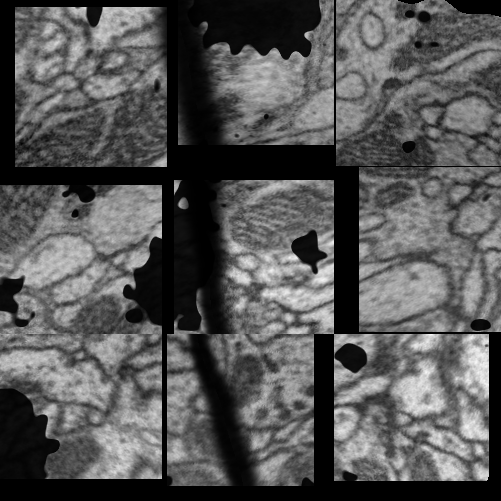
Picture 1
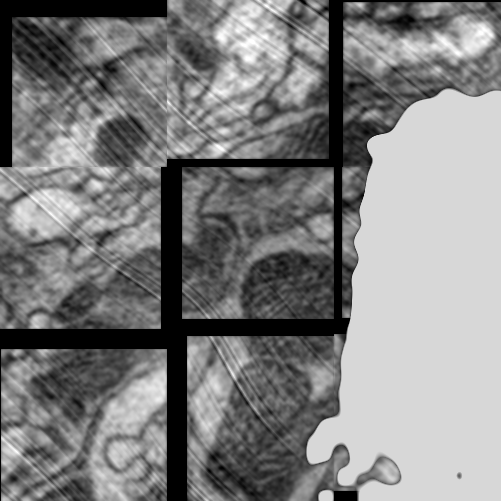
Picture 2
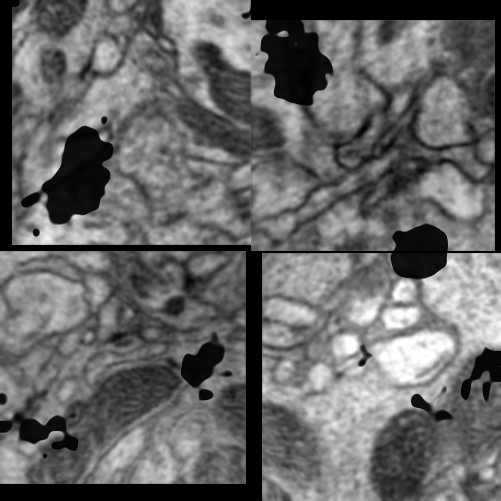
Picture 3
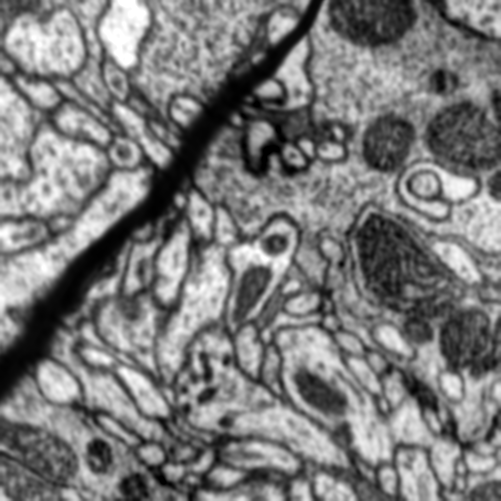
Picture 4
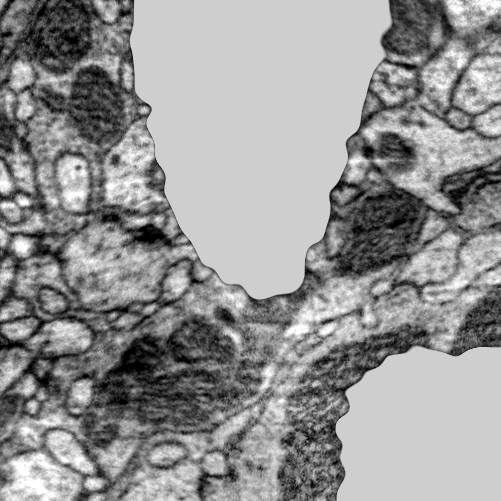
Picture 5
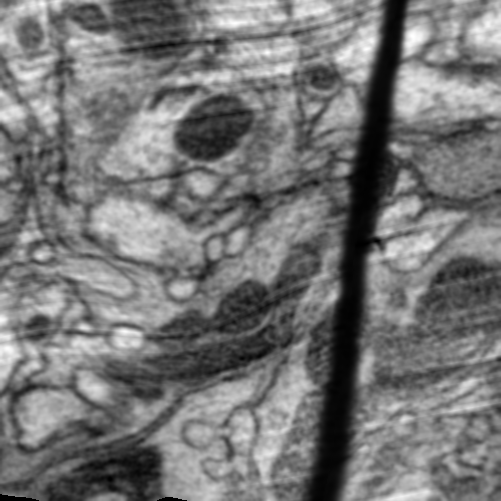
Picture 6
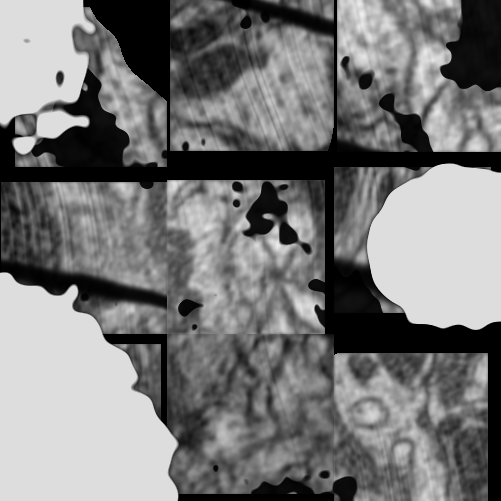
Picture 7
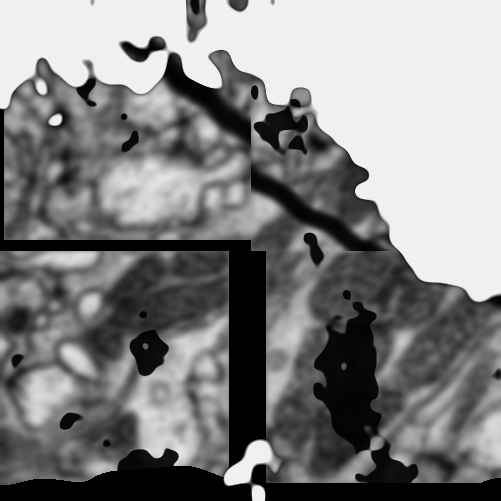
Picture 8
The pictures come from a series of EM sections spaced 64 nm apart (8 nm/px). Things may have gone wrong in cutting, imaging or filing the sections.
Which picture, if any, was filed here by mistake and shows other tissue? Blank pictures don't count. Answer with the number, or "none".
none

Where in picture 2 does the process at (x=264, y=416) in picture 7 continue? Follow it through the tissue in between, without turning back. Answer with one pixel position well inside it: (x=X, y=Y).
(x=237, y=108)

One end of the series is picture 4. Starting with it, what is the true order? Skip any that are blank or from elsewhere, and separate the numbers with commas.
4, 3, 7, 1, 2, 6, 8, 5

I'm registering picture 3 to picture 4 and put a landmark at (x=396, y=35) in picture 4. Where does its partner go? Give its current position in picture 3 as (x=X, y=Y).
(x=382, y=477)

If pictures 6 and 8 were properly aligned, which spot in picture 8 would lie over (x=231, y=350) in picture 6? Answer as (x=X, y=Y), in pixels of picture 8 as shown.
(x=186, y=297)

